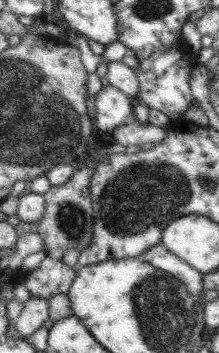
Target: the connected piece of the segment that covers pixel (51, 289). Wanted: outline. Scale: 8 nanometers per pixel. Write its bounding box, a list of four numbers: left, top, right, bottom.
[23,255,77,301]

